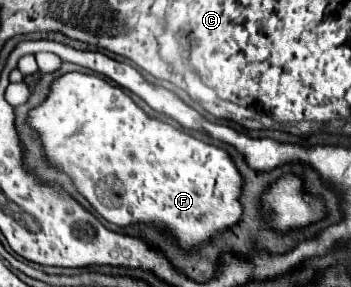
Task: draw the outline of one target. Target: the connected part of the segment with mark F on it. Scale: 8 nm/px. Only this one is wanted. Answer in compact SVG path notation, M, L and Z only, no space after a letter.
M70 72L60 76L48 98L30 112L30 124L40 132L50 162L74 180L78 192L108 222L120 226L134 222L164 226L170 234L176 234L186 250L190 250L192 246L210 240L220 228L236 224L242 214L238 202L242 176L222 148L196 140L162 120L146 116L146 112L138 108L122 88L112 86L96 74Z

